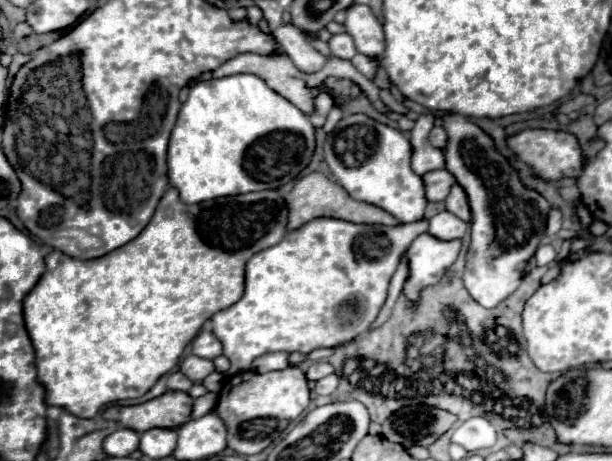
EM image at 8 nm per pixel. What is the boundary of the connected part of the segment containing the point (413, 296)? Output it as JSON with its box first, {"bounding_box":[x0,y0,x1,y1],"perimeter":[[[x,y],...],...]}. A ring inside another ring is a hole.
{"bounding_box":[402,233,460,303],"perimeter":[[[428,233],[418,235],[406,251],[410,261],[410,275],[402,287],[402,295],[416,303],[426,287],[436,285],[446,269],[456,261],[460,241],[438,241]]]}

